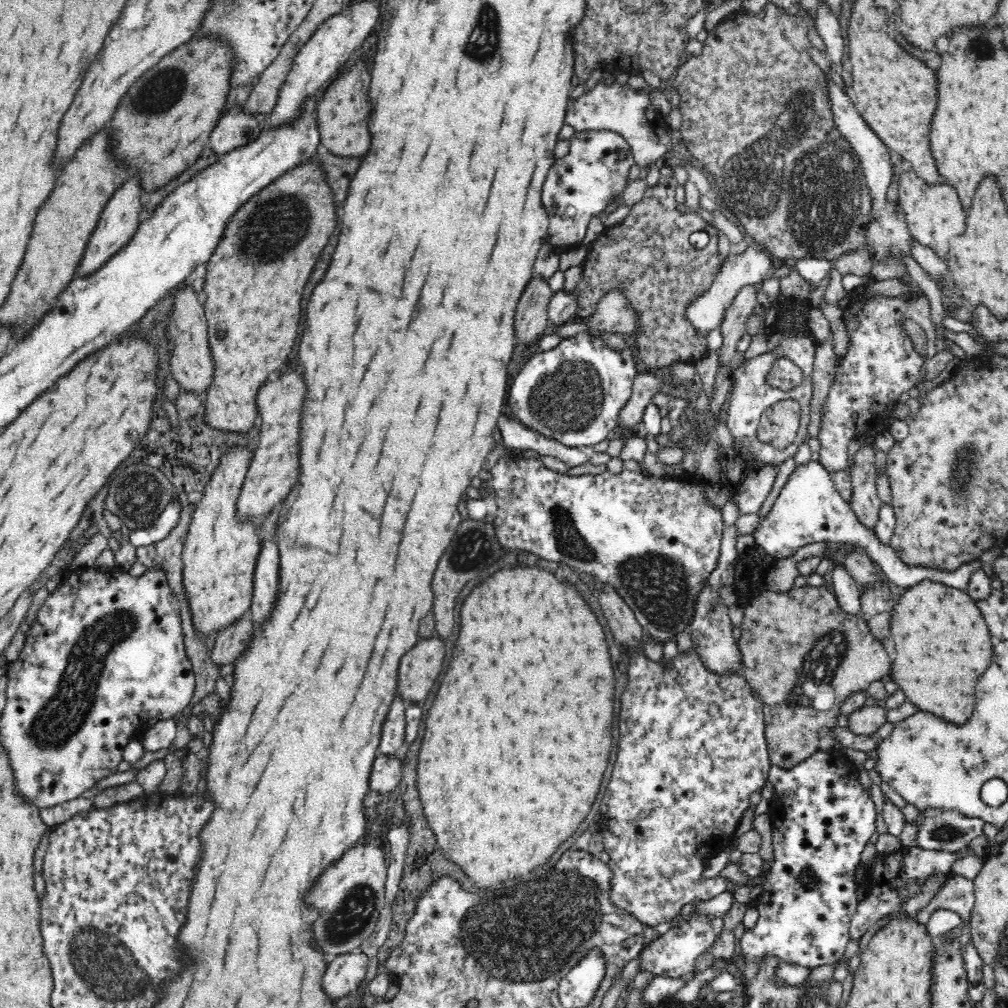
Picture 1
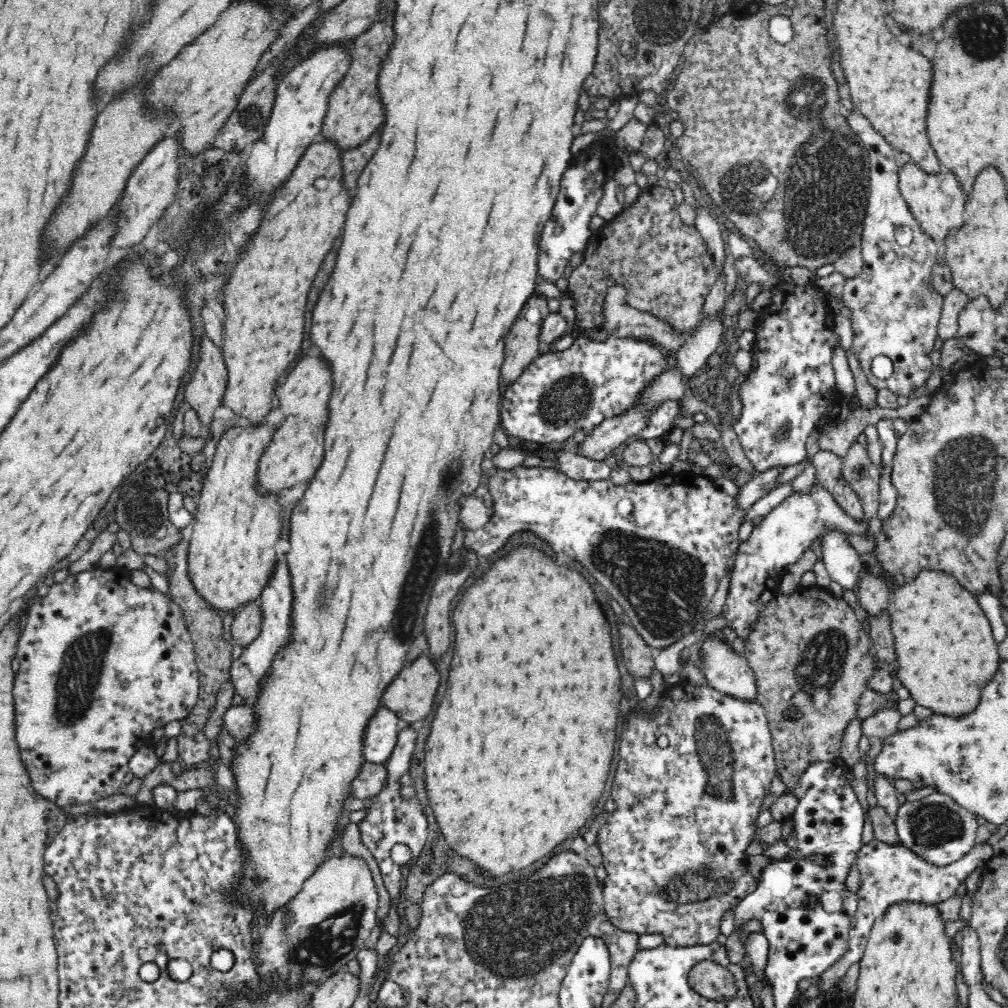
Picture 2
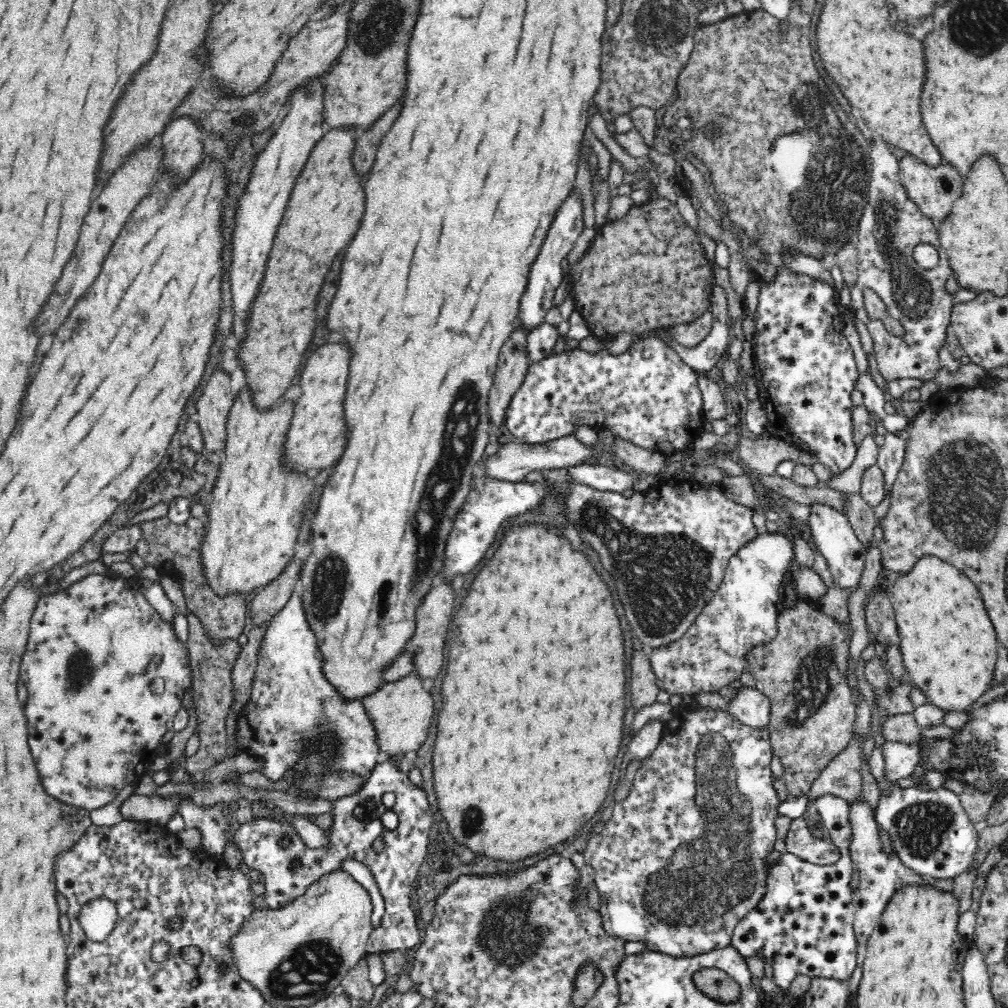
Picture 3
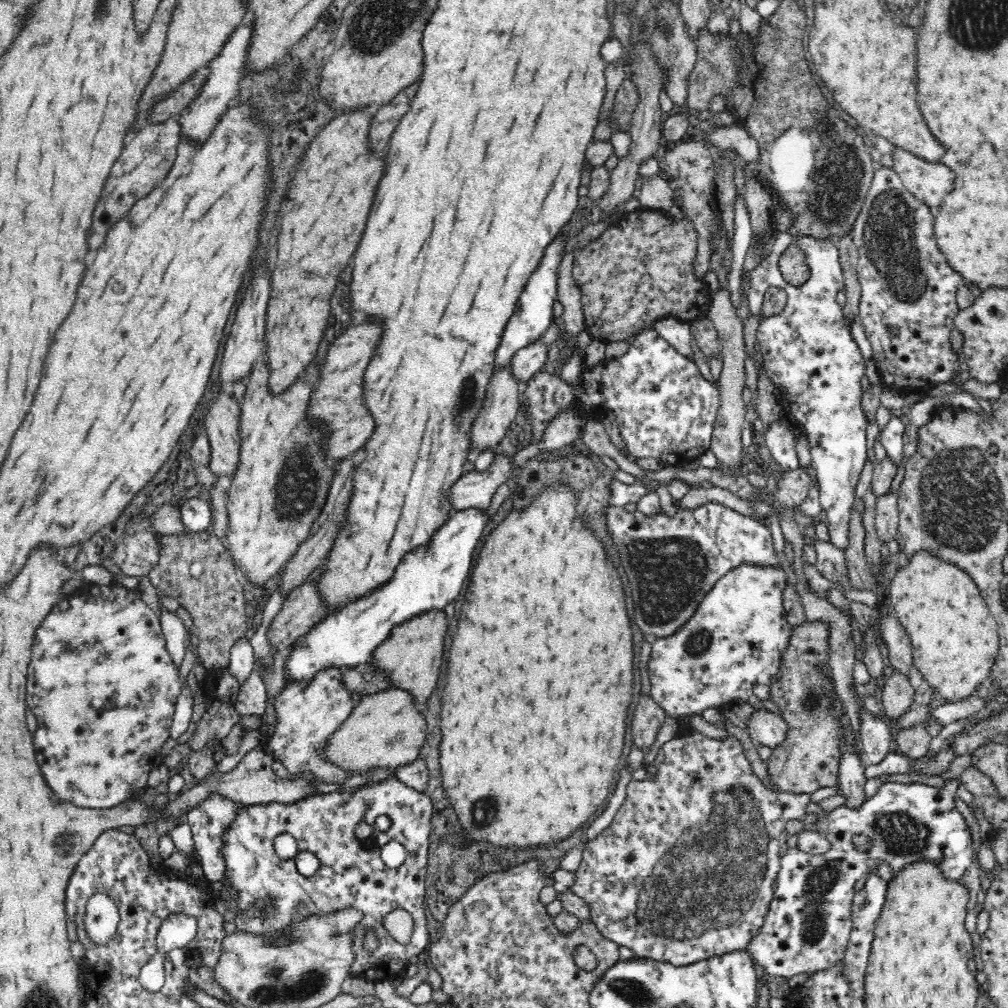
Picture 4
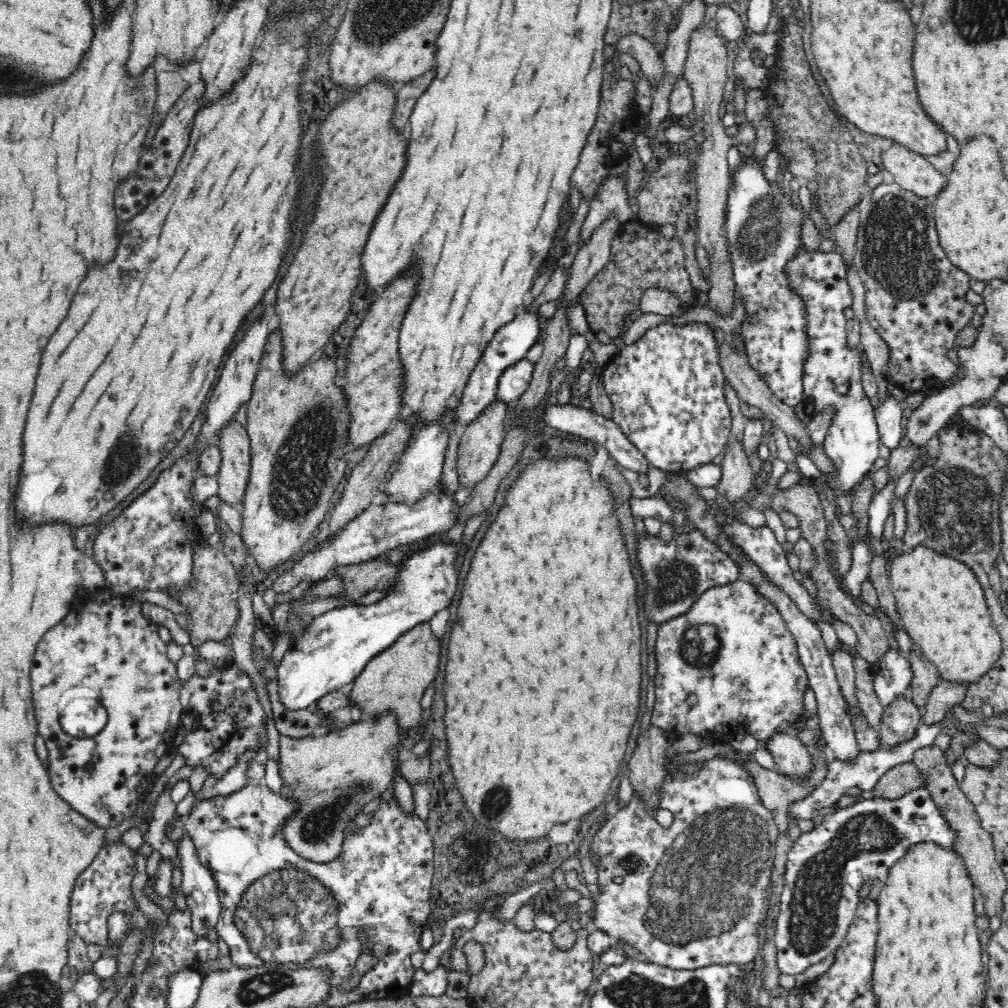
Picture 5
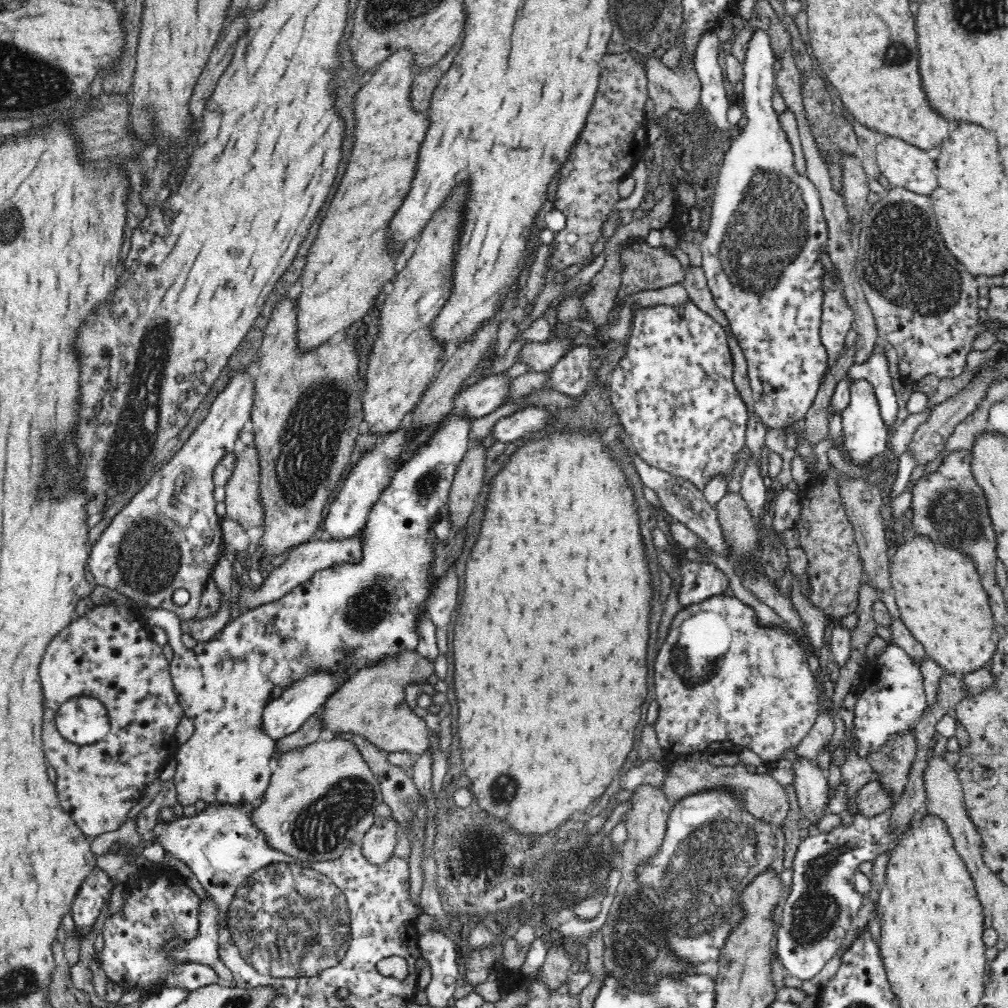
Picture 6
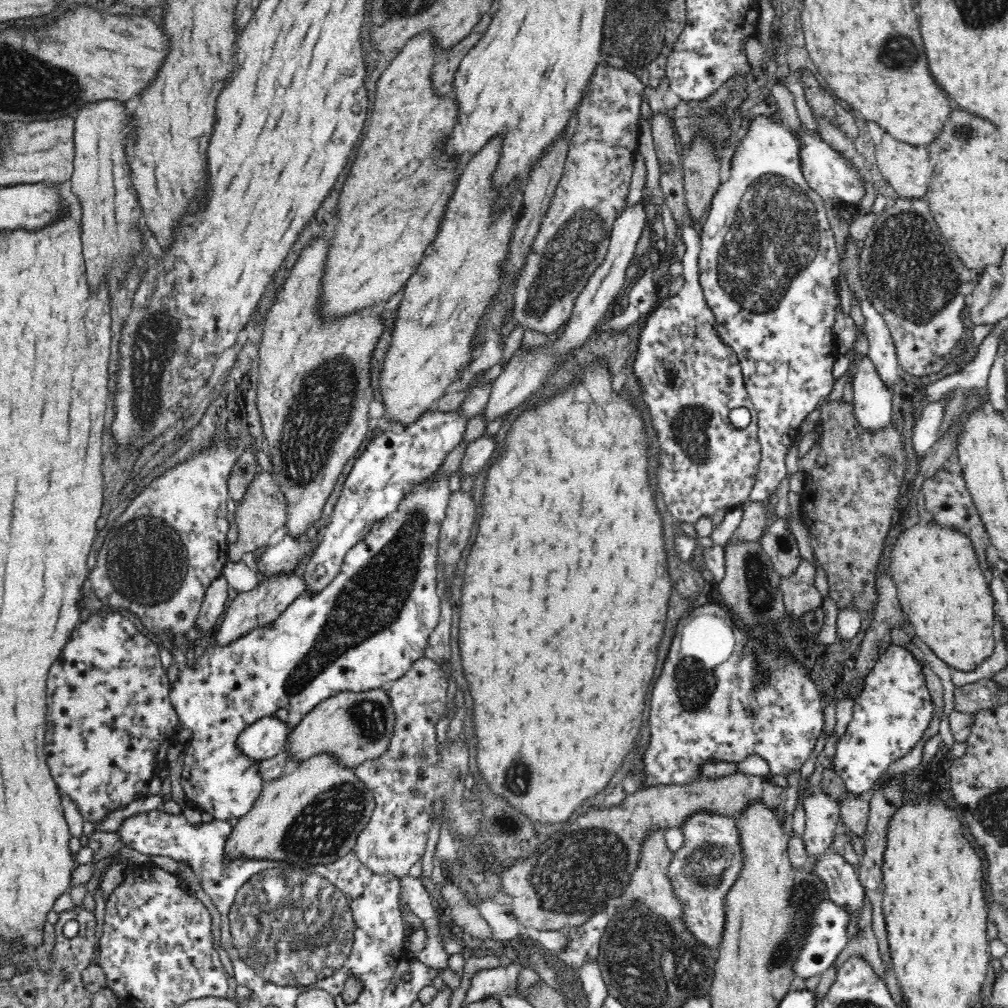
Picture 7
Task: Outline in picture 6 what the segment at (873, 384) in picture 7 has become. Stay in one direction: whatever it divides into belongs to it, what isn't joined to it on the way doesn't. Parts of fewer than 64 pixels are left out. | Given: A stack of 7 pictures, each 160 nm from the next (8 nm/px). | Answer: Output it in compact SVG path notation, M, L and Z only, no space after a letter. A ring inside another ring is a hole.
M855 380L850 387L848 406L841 412L843 443L855 462L869 462L876 454L888 452L888 431L880 414L880 405L873 384L867 380Z

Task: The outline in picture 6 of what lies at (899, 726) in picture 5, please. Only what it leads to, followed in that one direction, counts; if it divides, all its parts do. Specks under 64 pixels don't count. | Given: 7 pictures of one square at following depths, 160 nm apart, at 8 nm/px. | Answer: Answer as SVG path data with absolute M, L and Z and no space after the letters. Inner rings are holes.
M911 732L890 740L880 748L880 752L867 758L872 767L872 778L880 783L884 791L888 791L892 804L897 803L905 789L916 752L917 740L914 732Z

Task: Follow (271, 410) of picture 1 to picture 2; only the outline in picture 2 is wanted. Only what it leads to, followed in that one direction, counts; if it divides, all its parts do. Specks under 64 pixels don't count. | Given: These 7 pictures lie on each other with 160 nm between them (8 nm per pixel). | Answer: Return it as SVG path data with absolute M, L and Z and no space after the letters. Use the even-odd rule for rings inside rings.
M305 356L288 374L286 382L275 390L274 407L282 406L286 417L274 432L270 444L265 448L258 467L259 490L280 492L298 482L313 478L320 470L325 455L324 426L327 427L328 402L334 388L330 366L320 356Z

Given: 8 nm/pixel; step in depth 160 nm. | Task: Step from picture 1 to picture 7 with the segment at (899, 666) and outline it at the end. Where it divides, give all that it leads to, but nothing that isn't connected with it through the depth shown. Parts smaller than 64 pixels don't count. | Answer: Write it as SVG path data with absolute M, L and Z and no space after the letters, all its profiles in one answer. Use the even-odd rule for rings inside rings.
M933 520L924 523L911 521L895 540L889 570L907 622L910 622L911 628L916 628L918 637L952 670L974 671L994 652L997 639L996 628L992 630L996 620L994 598L990 594L988 580L978 564L978 556L968 536L962 536L957 530L950 530Z

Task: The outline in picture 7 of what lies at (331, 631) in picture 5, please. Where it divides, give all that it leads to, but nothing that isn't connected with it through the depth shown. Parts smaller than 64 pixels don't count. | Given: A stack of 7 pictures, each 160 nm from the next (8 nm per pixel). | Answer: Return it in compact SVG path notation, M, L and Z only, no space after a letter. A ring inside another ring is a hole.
M277 717L261 718L247 726L237 739L238 753L259 766L285 749L292 726L280 722Z

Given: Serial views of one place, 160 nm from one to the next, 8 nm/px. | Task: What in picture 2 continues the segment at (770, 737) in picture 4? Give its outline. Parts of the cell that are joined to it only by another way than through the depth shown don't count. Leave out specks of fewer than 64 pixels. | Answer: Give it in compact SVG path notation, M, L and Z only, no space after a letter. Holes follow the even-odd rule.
M717 631L710 635L701 646L701 656L704 659L704 675L708 681L709 687L714 688L721 694L736 698L741 702L754 704L758 702L758 685L756 685L756 677L753 674L752 668L748 665L746 657L739 656L732 646L725 642L721 631Z

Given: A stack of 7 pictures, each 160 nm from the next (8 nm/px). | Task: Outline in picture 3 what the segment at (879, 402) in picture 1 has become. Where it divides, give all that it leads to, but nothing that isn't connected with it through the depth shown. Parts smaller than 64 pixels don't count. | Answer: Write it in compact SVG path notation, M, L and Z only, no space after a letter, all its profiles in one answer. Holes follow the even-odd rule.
M877 141L871 144L871 150L872 169L867 188L867 204L855 235L859 261L857 265L858 280L850 290L851 306L854 308L855 318L866 325L868 333L874 341L876 366L884 380L887 380L888 383L891 380L900 380L900 378L934 380L941 368L938 363L938 354L942 347L947 346L950 334L951 310L955 302L953 295L946 291L946 281L954 277L953 271L944 250L939 251L939 264L935 268L928 270L918 267L914 260L914 248L920 244L928 244L939 249L937 229L928 216L924 216L918 205L911 200L903 187L899 177L898 158L890 153L888 145ZM864 288L874 290L886 305L888 314L902 322L902 326L906 329L906 334L902 338L891 336L881 321L871 320L868 317L864 308L864 295L862 295Z

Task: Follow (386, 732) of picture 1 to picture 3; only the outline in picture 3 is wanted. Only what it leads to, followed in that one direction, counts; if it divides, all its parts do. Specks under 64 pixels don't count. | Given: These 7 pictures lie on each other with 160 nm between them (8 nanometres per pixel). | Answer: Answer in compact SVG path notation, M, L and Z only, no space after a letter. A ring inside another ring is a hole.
M298 584L292 592L290 600L275 614L266 629L259 652L254 690L250 701L243 707L237 719L238 747L240 752L265 762L263 774L271 780L279 780L286 771L293 768L310 755L320 755L322 769L332 773L352 773L361 777L369 777L377 763L382 760L381 749L370 719L366 715L361 700L346 700L344 695L338 696L336 687L324 677L323 656L316 633L306 620L303 607L303 589Z

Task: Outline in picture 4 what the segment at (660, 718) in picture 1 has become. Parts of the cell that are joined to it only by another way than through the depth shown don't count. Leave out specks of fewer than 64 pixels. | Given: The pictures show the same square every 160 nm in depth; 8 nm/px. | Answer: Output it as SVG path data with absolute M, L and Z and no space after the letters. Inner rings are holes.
M689 730L658 751L654 767L656 774L645 781L630 781L627 784L624 803L620 806L611 824L594 839L590 839L582 853L581 863L574 872L574 882L568 886L576 896L584 899L590 909L590 919L606 939L634 951L636 957L648 958L676 967L708 960L714 956L724 956L732 952L747 952L749 942L760 932L773 899L772 882L781 867L780 832L790 820L800 820L814 824L815 817L807 812L811 794L799 795L782 791L770 791L752 771L750 762L744 757L740 742L733 737L726 742L702 736L697 730Z

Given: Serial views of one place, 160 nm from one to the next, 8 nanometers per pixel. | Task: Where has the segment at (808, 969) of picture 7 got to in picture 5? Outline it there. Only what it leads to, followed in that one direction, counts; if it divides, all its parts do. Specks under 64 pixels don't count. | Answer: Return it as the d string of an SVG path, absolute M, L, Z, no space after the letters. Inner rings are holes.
M920 787L913 791L907 792L904 796L898 797L896 800L890 801L888 799L869 799L863 800L859 803L855 803L853 806L848 806L844 810L834 812L834 814L828 814L820 826L816 826L815 829L803 832L792 844L790 852L786 856L786 874L785 885L780 895L780 913L776 920L776 933L774 936L776 948L778 948L777 964L779 966L779 972L784 974L800 974L804 972L809 966L826 959L832 952L845 942L845 936L848 934L850 926L854 922L855 912L858 908L858 902L856 898L859 894L861 885L868 879L881 879L885 880L888 876L888 870L890 866L896 863L904 856L904 852L916 844L916 842L935 842L939 846L944 848L953 848L956 835L954 831L948 827L945 818L941 816L937 806L935 806L930 793L926 790L926 787Z

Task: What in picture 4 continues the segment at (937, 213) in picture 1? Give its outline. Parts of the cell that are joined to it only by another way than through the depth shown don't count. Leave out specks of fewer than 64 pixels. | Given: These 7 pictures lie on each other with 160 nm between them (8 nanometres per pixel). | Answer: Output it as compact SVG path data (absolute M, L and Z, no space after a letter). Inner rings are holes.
M894 146L890 154L892 168L907 191L936 212L942 198L954 188L954 172L940 162L924 160L898 146Z

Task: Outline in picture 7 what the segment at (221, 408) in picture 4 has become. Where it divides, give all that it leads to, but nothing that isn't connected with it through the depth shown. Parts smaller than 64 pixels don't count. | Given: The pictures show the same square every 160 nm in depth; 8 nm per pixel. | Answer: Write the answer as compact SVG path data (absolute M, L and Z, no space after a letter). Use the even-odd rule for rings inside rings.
M262 471L247 488L242 502L236 506L235 523L239 528L238 540L230 544L227 557L232 562L238 562L246 552L255 552L258 548L268 548L270 538L276 530L284 528L287 523L287 500L277 485L275 478Z

